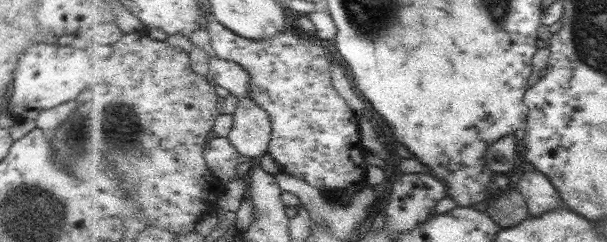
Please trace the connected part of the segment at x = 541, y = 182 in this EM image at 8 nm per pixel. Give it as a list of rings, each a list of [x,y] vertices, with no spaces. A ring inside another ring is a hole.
[[[540,170],[526,172],[519,181],[518,189],[524,193],[533,216],[542,216],[564,204],[557,187]]]

